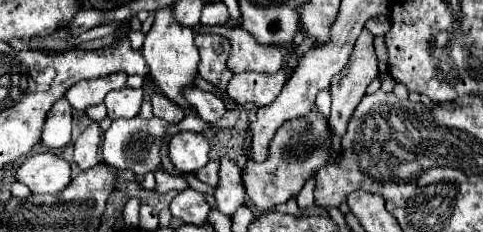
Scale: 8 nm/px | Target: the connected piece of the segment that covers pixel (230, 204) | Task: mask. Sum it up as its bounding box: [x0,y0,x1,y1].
[216,158,246,216]

